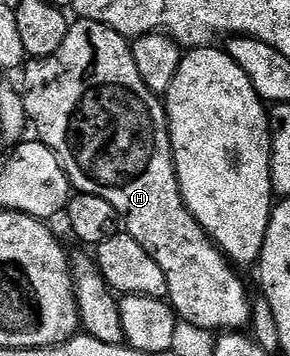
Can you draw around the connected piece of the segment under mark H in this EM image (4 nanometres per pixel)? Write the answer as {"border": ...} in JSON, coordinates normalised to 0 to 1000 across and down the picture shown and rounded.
{"border":[[[269,51],[245,65],[234,96],[221,107],[221,129],[207,129],[207,140],[193,140],[186,157],[138,157],[107,166],[100,177],[90,216],[76,225],[76,247],[69,244],[76,292],[90,303],[90,331],[110,351],[114,368],[117,360],[131,368],[121,371],[128,390],[166,407],[179,433],[193,433],[207,466],[228,480],[228,494],[241,506],[245,531],[259,542],[331,545],[331,556],[359,556],[359,567],[386,567],[431,660],[469,669],[469,680],[483,680],[483,691],[497,691],[497,702],[524,713],[538,747],[566,758],[566,781],[579,781],[579,851],[631,913],[659,910],[669,921],[700,921],[710,933],[738,933],[734,938],[845,924],[845,910],[852,919],[869,899],[869,840],[862,843],[859,826],[848,823],[845,792],[821,778],[824,756],[793,739],[786,722],[766,711],[766,699],[728,674],[724,660],[690,635],[690,624],[676,624],[669,604],[641,584],[614,520],[614,492],[600,475],[600,424],[586,396],[586,348],[572,340],[572,295],[534,258],[510,253],[510,242],[497,242],[497,219],[483,219],[483,197],[469,197],[452,115],[345,62]]]}

